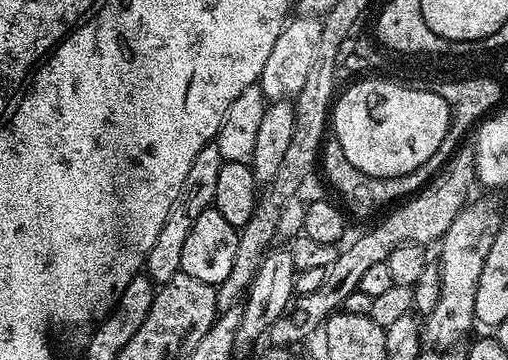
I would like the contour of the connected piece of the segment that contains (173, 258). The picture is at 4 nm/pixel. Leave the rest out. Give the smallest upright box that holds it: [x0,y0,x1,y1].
[144,142,226,286]

